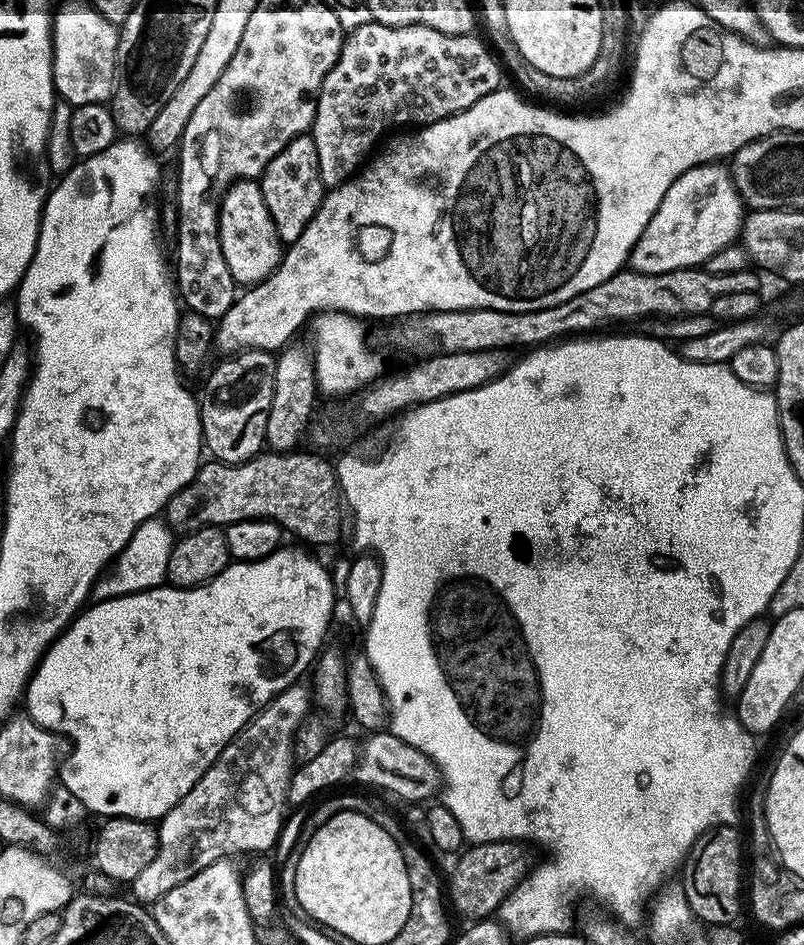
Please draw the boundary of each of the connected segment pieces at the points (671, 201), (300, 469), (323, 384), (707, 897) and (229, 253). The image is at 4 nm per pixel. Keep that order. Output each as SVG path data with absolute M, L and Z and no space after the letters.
M723 163L700 164L686 170L666 190L658 210L628 255L631 271L666 274L679 268L699 268L727 244L737 243L744 227L746 205Z
M268 450L241 464L201 463L192 481L170 498L166 509L168 527L173 533L183 534L243 520L272 520L285 533L293 532L305 540L300 541L305 545L334 543L344 528L345 512L336 469L322 457L304 451Z
M318 312L310 321L312 344L310 351L316 367L316 386L328 396L348 396L359 393L380 379L380 356L368 345L365 321L345 312Z
M730 824L707 828L694 842L682 865L682 883L690 910L705 925L732 926L740 916L740 859L744 852L740 849L738 829Z
M235 180L226 190L220 203L220 241L222 258L226 258L226 266L230 266L230 274L237 285L261 284L280 265L282 241L274 226L274 218L270 218L270 210L266 210L266 198L262 198L262 190L256 180Z

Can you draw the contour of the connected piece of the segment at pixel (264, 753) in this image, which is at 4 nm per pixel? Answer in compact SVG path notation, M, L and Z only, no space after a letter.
M297 682L278 693L224 747L206 774L194 782L190 794L160 817L158 850L150 866L130 882L130 896L137 904L155 904L162 894L170 894L174 886L182 886L195 872L206 870L214 862L239 857L239 852L268 854L275 846L288 804L296 731L310 715L310 692L302 685Z

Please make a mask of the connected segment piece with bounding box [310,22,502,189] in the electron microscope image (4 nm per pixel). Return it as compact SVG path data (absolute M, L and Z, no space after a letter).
M369 22L351 29L351 31L349 31L344 37L344 45L338 54L338 62L334 62L330 74L326 74L326 78L322 82L322 90L318 94L318 106L316 107L316 113L314 114L314 122L310 129L310 135L314 142L314 146L318 146L318 170L320 171L320 177L322 178L325 189L336 188L339 184L343 184L349 176L353 175L353 173L355 173L357 169L359 169L361 165L369 159L370 153L373 149L381 143L380 135L382 135L387 128L392 128L395 124L408 124L404 126L423 126L425 124L433 124L439 120L444 120L448 116L458 114L470 106L474 106L474 102L486 98L486 94L490 94L491 92L496 91L497 88L501 87L501 61L494 55L493 49L489 47L483 39L481 40L482 41L476 37L476 34L469 34L466 36L442 34L438 30L434 30L428 26L422 26L421 24L415 24L414 26L386 26L385 24Z

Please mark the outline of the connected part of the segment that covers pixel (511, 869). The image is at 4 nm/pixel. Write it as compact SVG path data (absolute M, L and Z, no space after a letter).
M499 840L465 847L455 857L452 877L446 880L446 896L451 907L465 916L465 921L487 920L499 913L500 905L533 867L534 859L528 853L529 845L519 840Z

